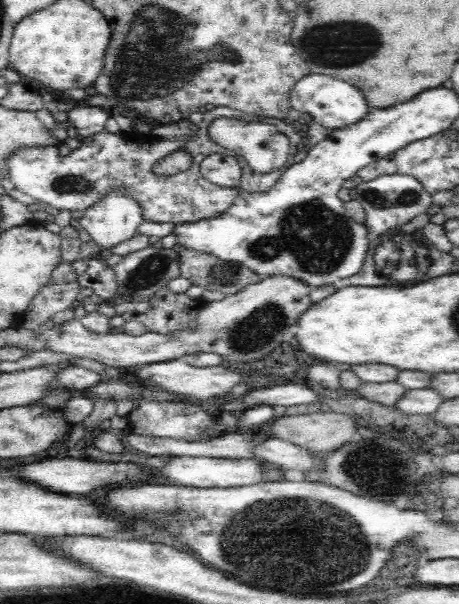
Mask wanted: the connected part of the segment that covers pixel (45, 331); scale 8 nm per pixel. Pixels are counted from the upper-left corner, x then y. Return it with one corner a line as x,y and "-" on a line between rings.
271,274
262,279
263,281
246,285
239,293
205,305
205,309
201,309
197,315
195,331
187,329
179,335
167,337
149,331
139,336
119,330
102,334
88,330
81,320
73,318
65,323
55,323
47,318
33,330
33,337
41,341
47,351
83,359
87,357
105,364
109,369
156,364
201,352
215,352
231,365
241,366
237,361
247,363
271,353
281,343
287,329
294,330
299,313
303,313
312,304
309,297
310,285
303,278
289,274

